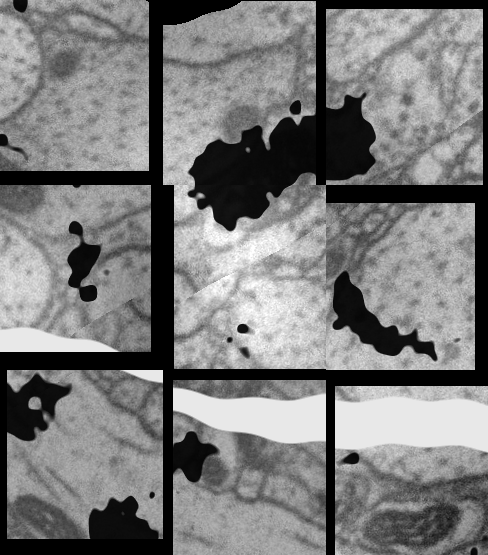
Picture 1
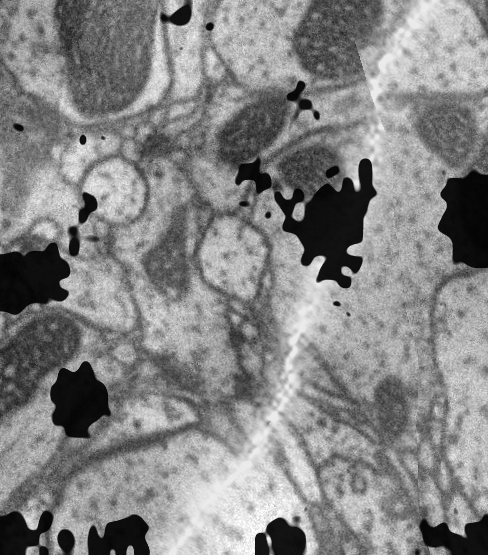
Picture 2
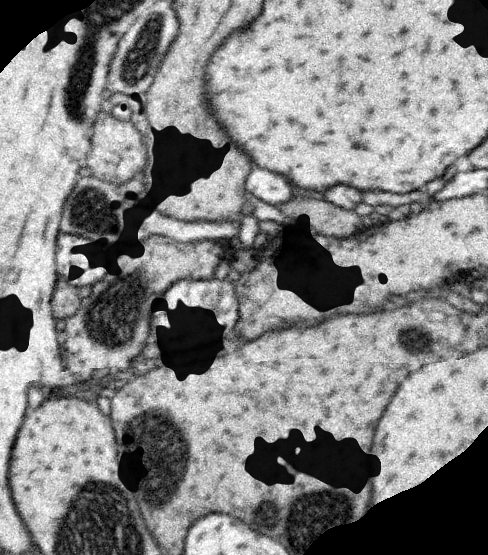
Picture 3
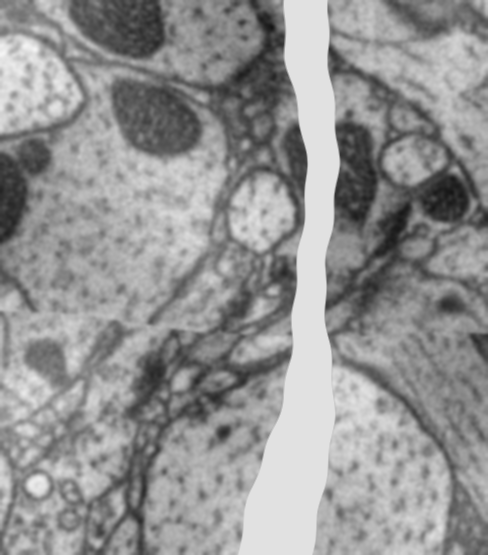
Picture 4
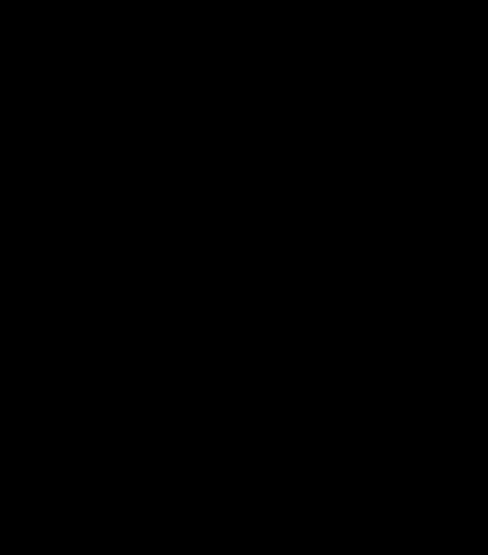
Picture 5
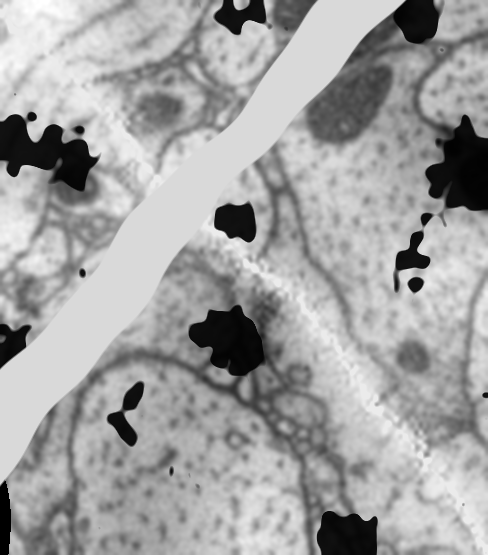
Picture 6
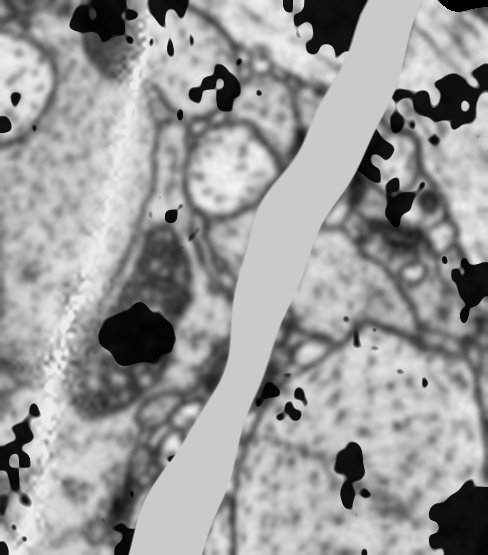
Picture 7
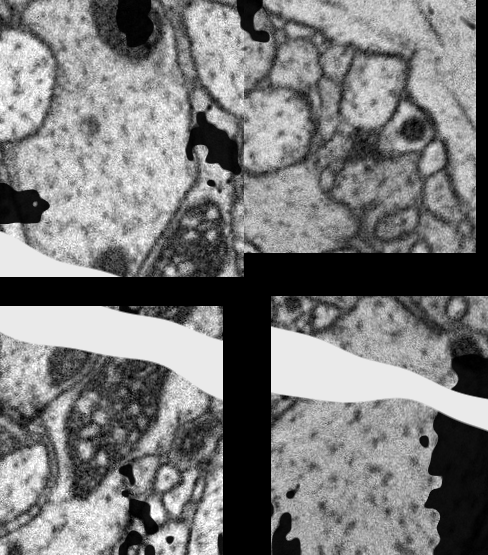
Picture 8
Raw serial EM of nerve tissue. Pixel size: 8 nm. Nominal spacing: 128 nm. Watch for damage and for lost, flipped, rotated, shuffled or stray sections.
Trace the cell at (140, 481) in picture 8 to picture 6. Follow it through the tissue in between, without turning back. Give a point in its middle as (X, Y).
(298, 406)

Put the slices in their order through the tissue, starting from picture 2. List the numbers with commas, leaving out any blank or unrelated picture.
2, 4, 3, 6, 1, 7, 8

